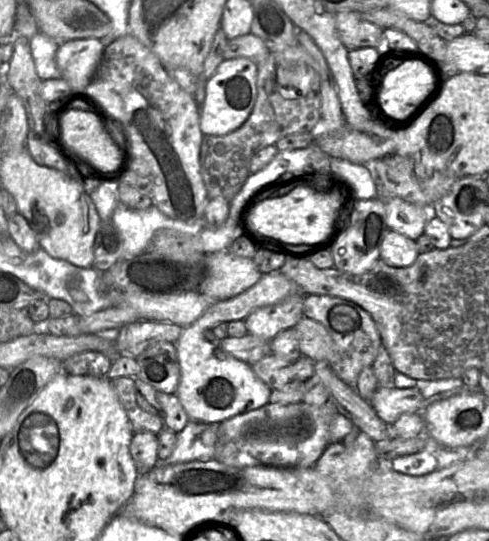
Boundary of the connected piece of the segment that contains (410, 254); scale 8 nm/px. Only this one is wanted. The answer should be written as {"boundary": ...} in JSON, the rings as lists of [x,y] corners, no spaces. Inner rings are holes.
{"boundary":[[[388,229],[381,244],[379,259],[389,266],[402,268],[413,264],[419,253],[416,241]]]}

